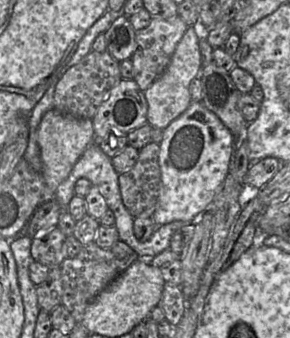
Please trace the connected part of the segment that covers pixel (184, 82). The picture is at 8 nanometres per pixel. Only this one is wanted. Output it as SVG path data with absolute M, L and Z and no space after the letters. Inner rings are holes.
M188 27L179 41L171 61L165 72L144 91L146 99L147 123L152 127L164 130L172 121L178 118L191 104L190 84L201 71L201 55L199 49L201 33L199 27Z

